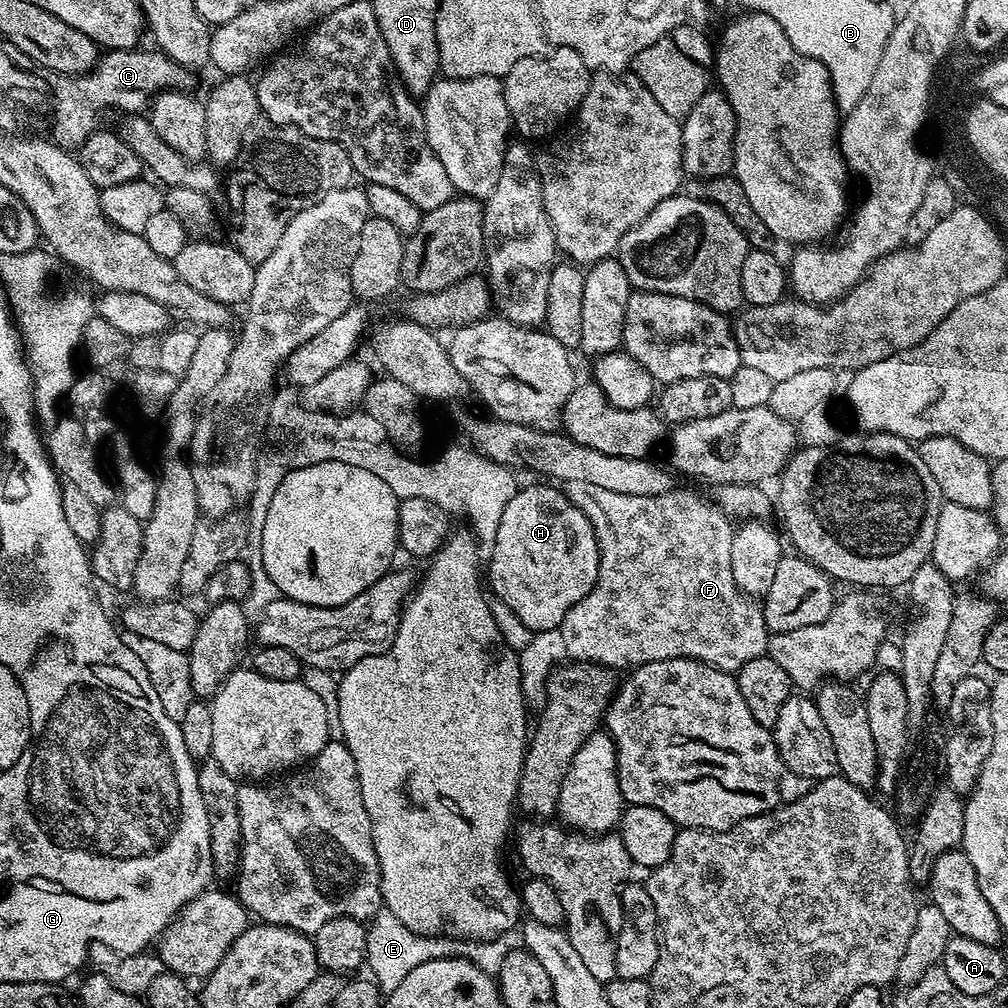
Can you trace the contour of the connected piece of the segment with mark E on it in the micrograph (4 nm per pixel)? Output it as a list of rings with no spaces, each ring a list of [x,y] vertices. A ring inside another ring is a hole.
[[[381,907],[379,911],[372,916],[372,919],[368,922],[367,932],[367,954],[365,956],[366,966],[369,967],[371,977],[375,982],[381,993],[387,994],[394,989],[398,988],[399,983],[403,981],[410,974],[411,970],[428,962],[430,960],[443,960],[443,959],[466,959],[471,961],[472,964],[476,964],[479,968],[490,973],[493,976],[499,975],[499,972],[505,962],[505,959],[513,951],[519,951],[524,945],[524,934],[519,929],[512,929],[508,932],[504,932],[502,935],[497,936],[494,940],[463,940],[460,937],[424,937],[417,936],[415,932],[409,930],[408,927],[402,925],[402,922],[395,917],[394,913],[386,907]]]

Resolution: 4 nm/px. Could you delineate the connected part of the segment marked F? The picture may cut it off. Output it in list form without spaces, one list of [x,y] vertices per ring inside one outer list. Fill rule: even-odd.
[[[570,482],[566,485],[566,495],[574,502],[574,506],[578,506],[578,510],[582,510],[582,514],[586,514],[586,518],[590,518],[600,551],[600,569],[596,585],[592,587],[591,596],[573,606],[566,614],[566,618],[562,618],[559,626],[563,641],[566,642],[566,654],[569,661],[600,664],[603,668],[613,670],[621,670],[620,668],[628,670],[633,666],[650,662],[686,658],[735,674],[748,662],[754,662],[756,658],[767,653],[770,633],[766,626],[763,607],[734,582],[730,566],[730,546],[734,535],[734,524],[730,517],[716,505],[715,499],[708,497],[707,500],[702,493],[695,492],[692,488],[680,488],[680,486],[673,487],[671,492],[654,498],[638,498],[634,494],[614,494],[610,490],[601,490],[598,486],[590,486],[587,482]]]

